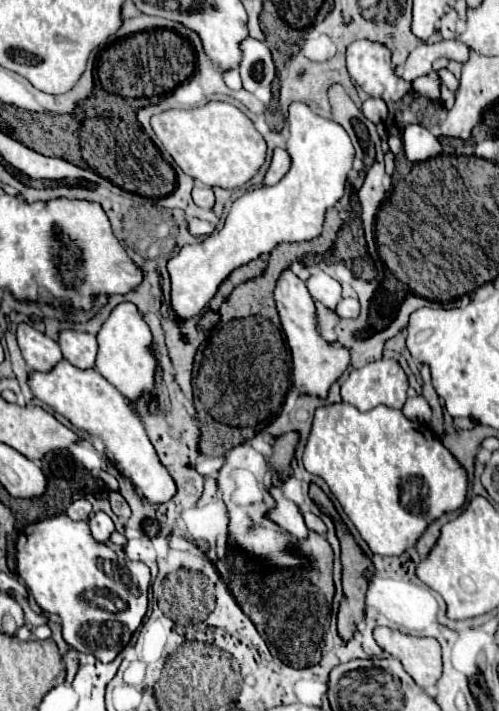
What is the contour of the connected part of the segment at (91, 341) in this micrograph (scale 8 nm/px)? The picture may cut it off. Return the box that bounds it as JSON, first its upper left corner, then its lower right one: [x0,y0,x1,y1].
[60,331,96,369]

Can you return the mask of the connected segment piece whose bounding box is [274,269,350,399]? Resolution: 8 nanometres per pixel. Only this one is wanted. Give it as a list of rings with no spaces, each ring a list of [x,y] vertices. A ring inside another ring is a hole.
[[[286,269],[276,285],[274,291],[276,309],[280,315],[282,329],[286,333],[286,343],[292,353],[292,385],[300,395],[312,395],[326,399],[330,385],[346,371],[350,363],[350,351],[342,347],[340,343],[328,343],[318,329],[318,317],[316,317],[316,305],[314,299],[308,293],[308,287],[290,271]]]

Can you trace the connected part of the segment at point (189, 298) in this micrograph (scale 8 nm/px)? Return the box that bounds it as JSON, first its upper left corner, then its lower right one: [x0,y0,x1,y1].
[168,101,354,319]

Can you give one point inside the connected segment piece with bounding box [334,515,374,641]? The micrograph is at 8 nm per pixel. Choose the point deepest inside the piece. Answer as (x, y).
(355, 565)

